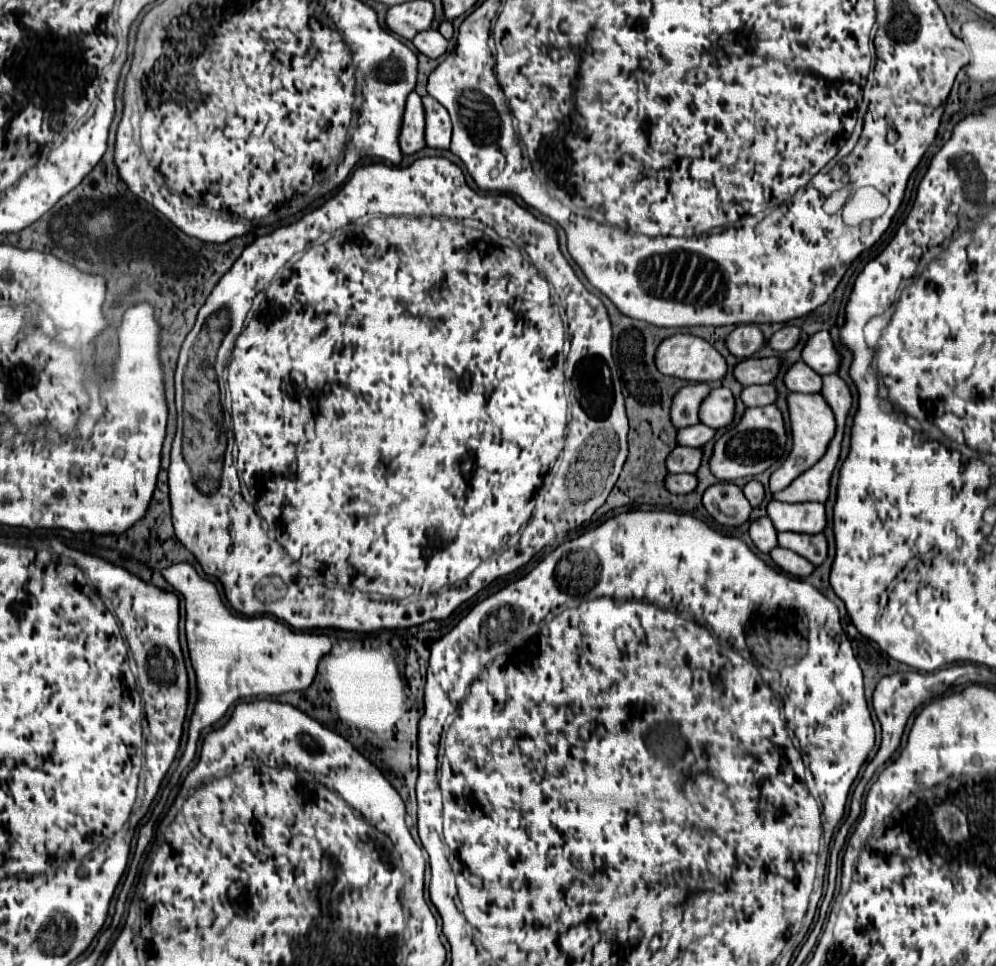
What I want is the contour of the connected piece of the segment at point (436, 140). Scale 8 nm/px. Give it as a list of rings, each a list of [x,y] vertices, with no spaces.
[[[424,96],[422,104],[426,114],[426,146],[448,148],[452,136],[452,124],[448,112],[432,96]]]

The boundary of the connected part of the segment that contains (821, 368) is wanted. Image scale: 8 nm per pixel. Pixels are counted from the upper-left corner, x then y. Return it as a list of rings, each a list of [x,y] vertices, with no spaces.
[[[816,332],[808,338],[802,350],[802,360],[818,374],[834,374],[840,364],[840,356],[828,332]]]

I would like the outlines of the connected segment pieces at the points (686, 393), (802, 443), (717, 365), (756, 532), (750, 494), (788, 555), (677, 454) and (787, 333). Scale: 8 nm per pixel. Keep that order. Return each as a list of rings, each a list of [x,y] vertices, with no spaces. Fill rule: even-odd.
[[[688,384],[672,396],[670,420],[674,428],[686,428],[698,424],[698,406],[708,392],[710,392],[708,384]]]
[[[788,392],[786,396],[788,404],[788,416],[790,416],[790,430],[792,430],[792,450],[784,458],[784,462],[770,474],[770,490],[778,492],[780,488],[786,488],[800,472],[808,470],[810,464],[816,464],[820,460],[824,448],[828,446],[828,440],[832,440],[832,432],[836,428],[832,410],[828,410],[828,404],[820,394],[800,394],[800,392]]]
[[[674,334],[660,342],[656,368],[688,382],[714,382],[726,374],[726,360],[704,338]]]
[[[762,516],[762,518],[756,518],[752,524],[750,524],[750,538],[754,542],[754,546],[760,550],[760,552],[770,552],[778,542],[774,538],[774,526],[772,522],[768,520],[768,516]]]
[[[756,480],[746,482],[744,488],[742,488],[742,492],[744,492],[744,496],[748,498],[748,502],[750,502],[752,506],[758,506],[758,504],[762,502],[762,498],[764,498],[764,488],[762,488],[762,484],[756,482]]]
[[[776,546],[776,548],[770,552],[770,556],[772,556],[774,564],[778,564],[784,572],[788,572],[788,574],[792,574],[792,576],[798,576],[798,578],[804,578],[804,576],[812,574],[812,570],[814,570],[814,566],[812,566],[806,558],[798,556],[798,554],[792,552],[792,550],[786,550],[786,548],[782,548],[782,546]]]
[[[676,446],[666,458],[666,468],[672,474],[678,474],[678,472],[694,474],[698,470],[698,466],[700,466],[700,456],[702,456],[702,452],[698,448]]]
[[[786,326],[786,328],[778,330],[776,334],[772,334],[772,338],[764,346],[778,350],[778,352],[786,352],[798,342],[798,336],[800,336],[800,330],[796,326]]]

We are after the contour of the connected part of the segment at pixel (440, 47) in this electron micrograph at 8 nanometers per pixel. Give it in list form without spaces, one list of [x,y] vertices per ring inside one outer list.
[[[432,28],[420,32],[412,40],[412,44],[416,46],[416,50],[420,54],[424,54],[428,58],[440,58],[448,50],[448,42],[442,38],[442,34],[438,30],[432,30]]]

